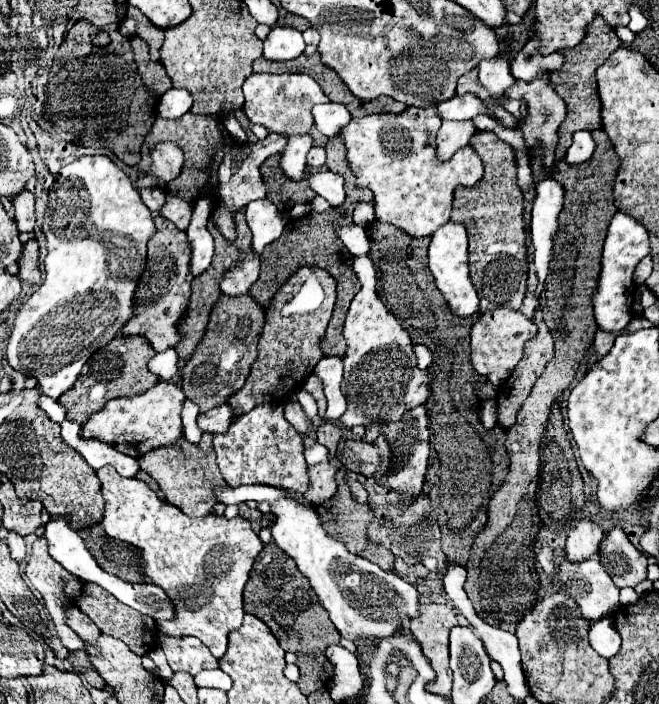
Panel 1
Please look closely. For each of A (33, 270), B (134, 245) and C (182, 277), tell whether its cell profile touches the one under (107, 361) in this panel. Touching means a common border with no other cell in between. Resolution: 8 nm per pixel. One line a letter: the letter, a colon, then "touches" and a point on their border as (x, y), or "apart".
A: apart
B: touches (85, 363)
C: touches (144, 338)

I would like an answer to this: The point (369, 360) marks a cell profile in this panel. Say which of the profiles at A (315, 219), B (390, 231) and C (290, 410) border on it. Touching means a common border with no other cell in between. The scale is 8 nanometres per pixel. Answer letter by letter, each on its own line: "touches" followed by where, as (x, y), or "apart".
A: touches (349, 306)
B: touches (385, 305)
C: apart

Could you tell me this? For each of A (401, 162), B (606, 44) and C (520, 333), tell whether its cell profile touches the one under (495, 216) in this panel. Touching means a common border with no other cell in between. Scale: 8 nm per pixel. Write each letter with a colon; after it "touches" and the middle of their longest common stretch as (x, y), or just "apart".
A: touches (469, 184)
B: touches (524, 225)
C: touches (500, 307)

